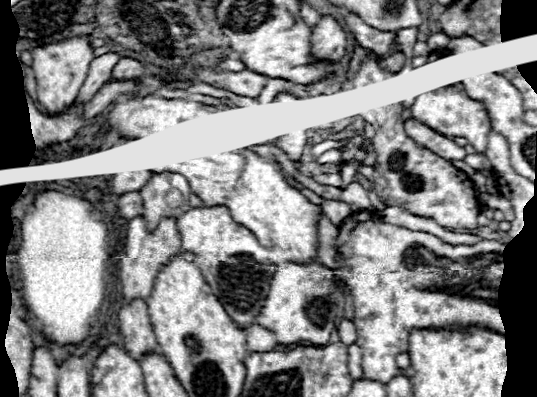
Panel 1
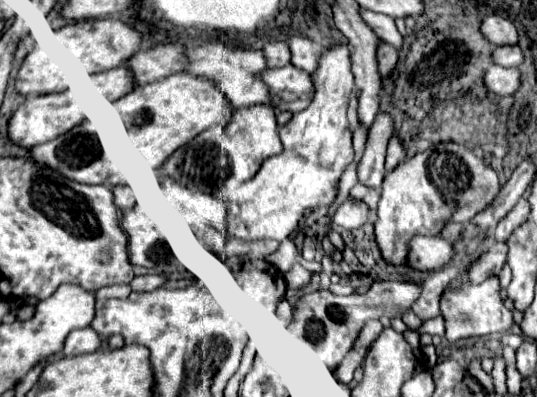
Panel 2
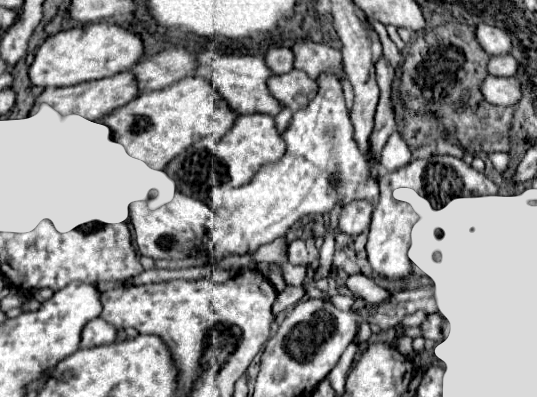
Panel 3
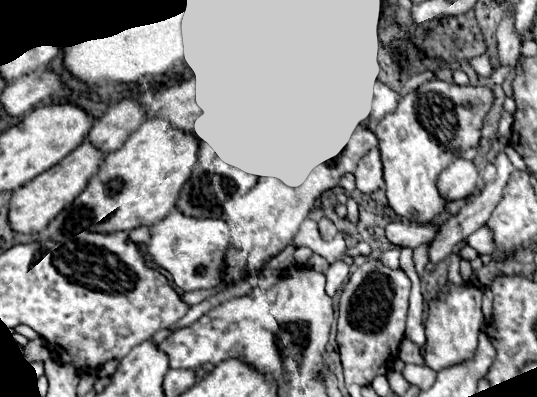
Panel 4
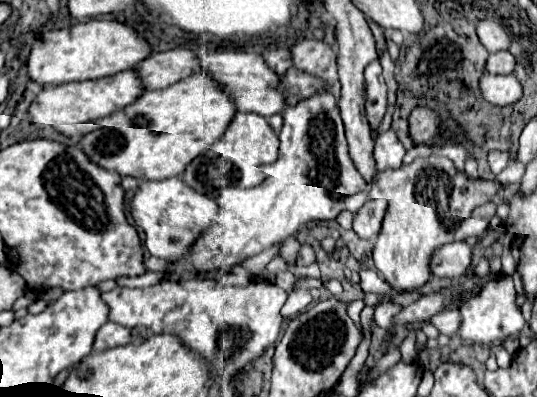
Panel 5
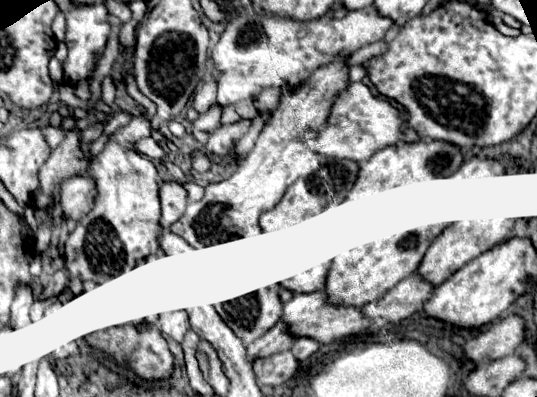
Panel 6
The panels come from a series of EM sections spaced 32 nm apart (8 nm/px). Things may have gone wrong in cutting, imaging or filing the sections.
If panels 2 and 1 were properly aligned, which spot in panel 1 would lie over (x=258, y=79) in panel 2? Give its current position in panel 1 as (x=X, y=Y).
(x=155, y=221)

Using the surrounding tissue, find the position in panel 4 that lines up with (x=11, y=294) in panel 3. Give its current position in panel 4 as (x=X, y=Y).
(x=81, y=380)

